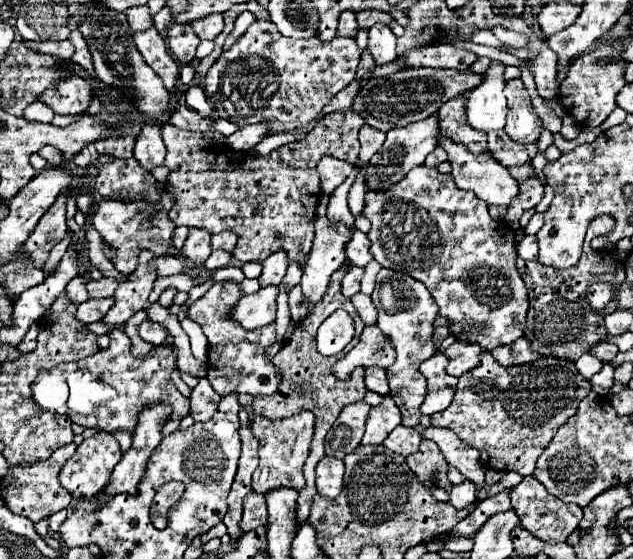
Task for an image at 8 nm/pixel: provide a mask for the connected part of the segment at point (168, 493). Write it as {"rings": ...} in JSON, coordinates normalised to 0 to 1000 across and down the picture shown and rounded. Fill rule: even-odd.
{"rings":[[[261,864],[251,871],[242,900],[239,900],[239,936],[248,946],[261,946],[264,914],[273,900],[280,900],[289,886],[289,864]]]}

